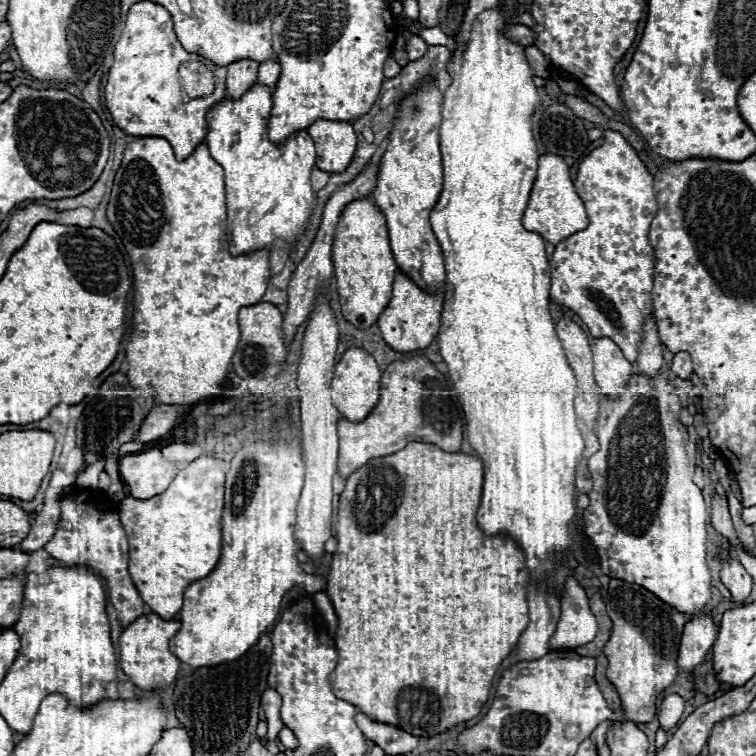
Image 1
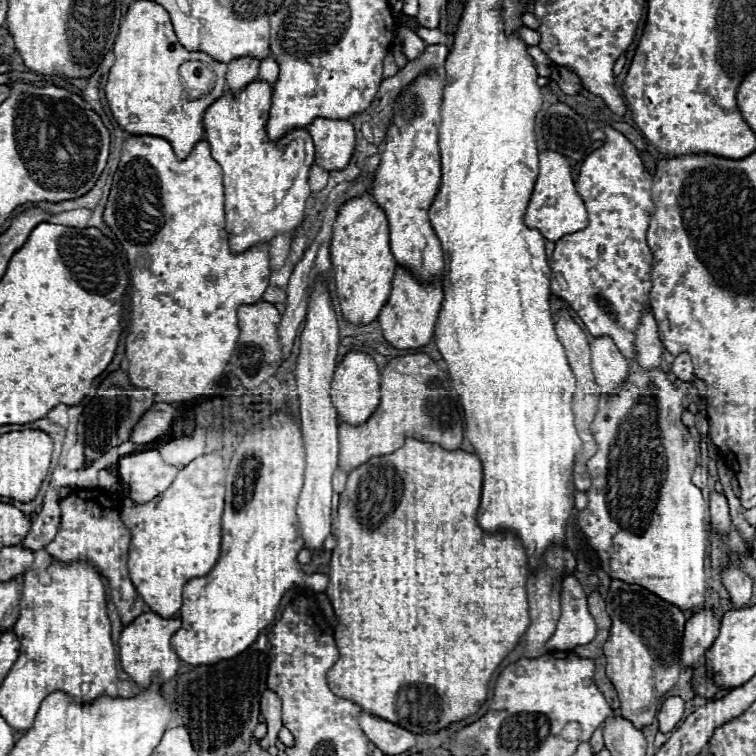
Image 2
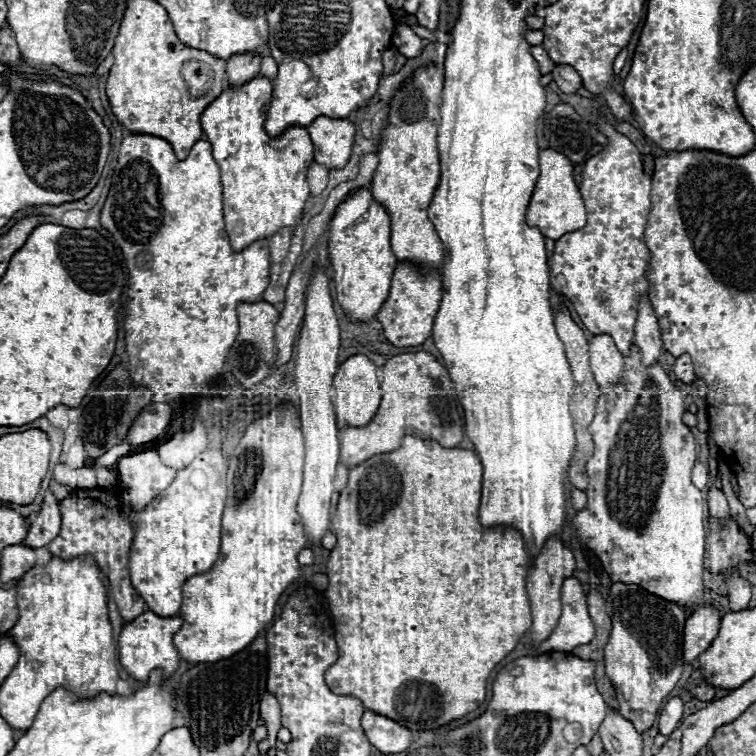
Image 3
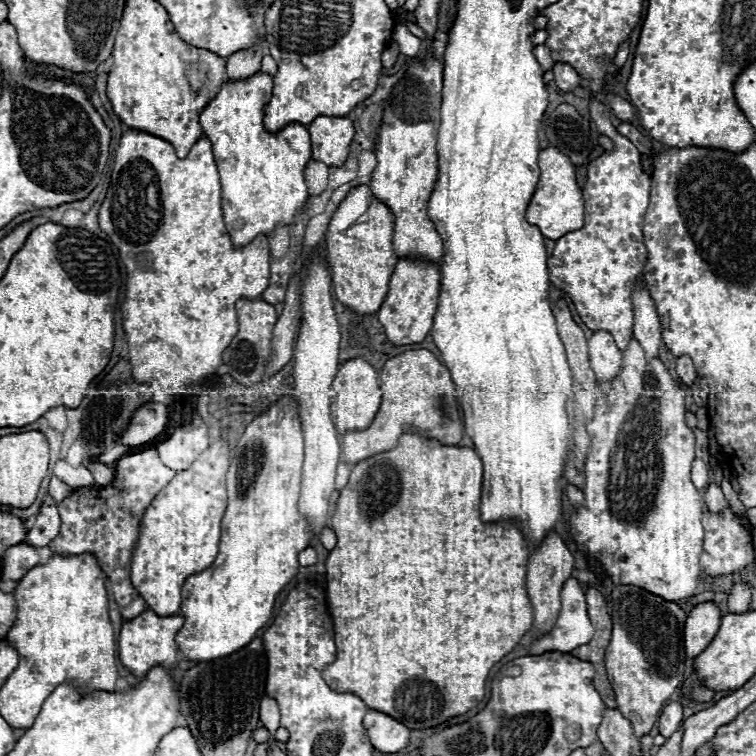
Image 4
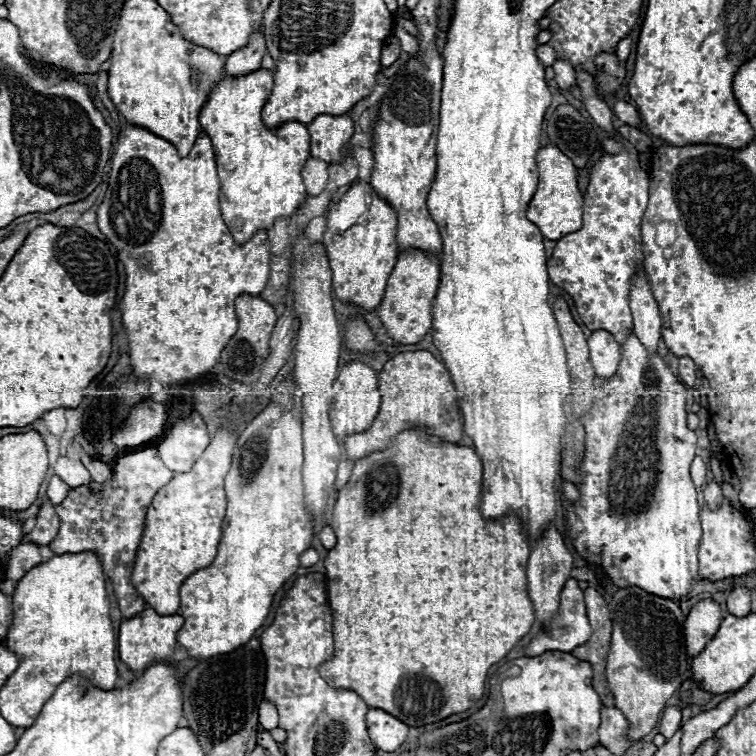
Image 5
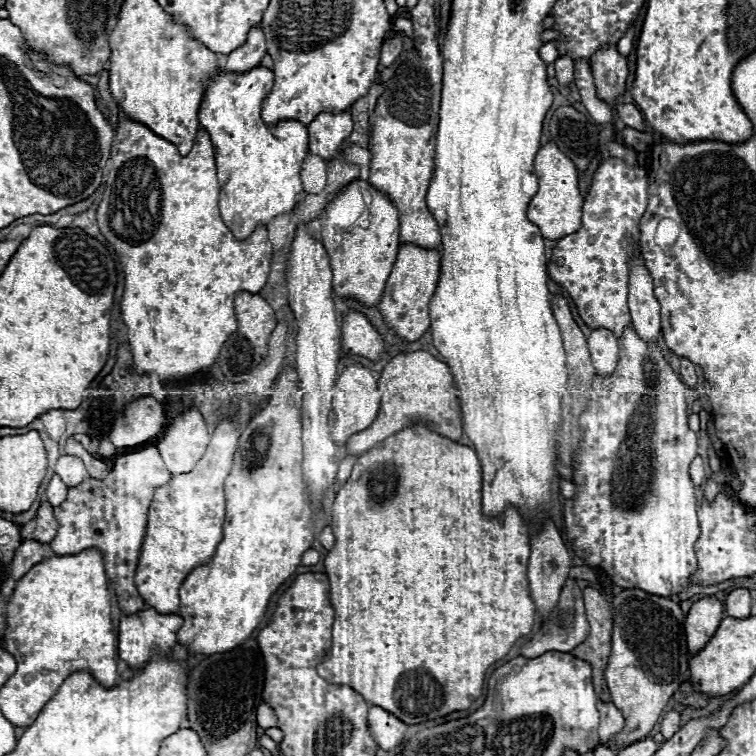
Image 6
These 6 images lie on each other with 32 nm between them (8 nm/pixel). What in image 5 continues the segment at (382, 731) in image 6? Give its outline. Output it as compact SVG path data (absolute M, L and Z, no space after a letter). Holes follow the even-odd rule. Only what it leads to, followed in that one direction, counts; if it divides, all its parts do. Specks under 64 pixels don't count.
M370 708L366 714L366 726L370 732L370 738L374 740L376 748L384 752L394 752L398 750L408 734L408 726L394 718L392 714L380 710L380 708Z

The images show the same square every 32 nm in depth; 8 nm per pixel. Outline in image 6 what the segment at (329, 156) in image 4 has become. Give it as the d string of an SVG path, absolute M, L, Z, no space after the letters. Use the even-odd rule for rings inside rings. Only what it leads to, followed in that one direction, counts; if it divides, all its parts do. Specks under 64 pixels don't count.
M348 110L344 112L320 112L310 124L310 152L322 156L324 160L332 160L340 156L344 140L352 132L352 116Z

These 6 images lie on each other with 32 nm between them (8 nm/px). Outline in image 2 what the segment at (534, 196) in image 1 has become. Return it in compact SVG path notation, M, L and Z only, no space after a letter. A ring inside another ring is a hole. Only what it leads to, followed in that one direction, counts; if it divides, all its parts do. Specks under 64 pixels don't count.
M552 150L540 152L540 174L534 184L534 192L532 192L524 222L528 228L536 228L544 238L552 242L558 242L562 236L586 228L588 224L586 208L580 194L576 192L576 186L572 180L572 166L562 154Z

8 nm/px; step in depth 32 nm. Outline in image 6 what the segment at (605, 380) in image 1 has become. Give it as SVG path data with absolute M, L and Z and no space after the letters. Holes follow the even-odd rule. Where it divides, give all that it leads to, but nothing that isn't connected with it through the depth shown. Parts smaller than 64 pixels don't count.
M594 328L588 336L588 348L592 356L592 364L596 372L610 374L618 362L618 342L612 330L608 328Z

